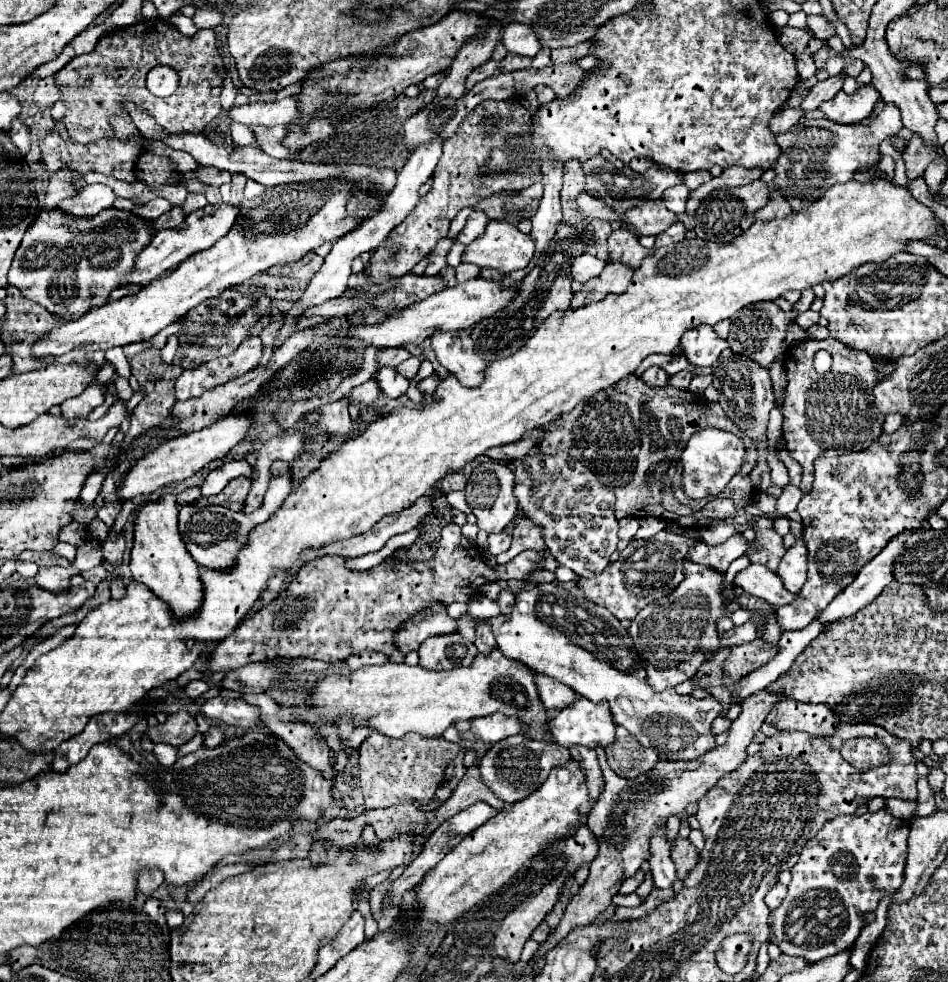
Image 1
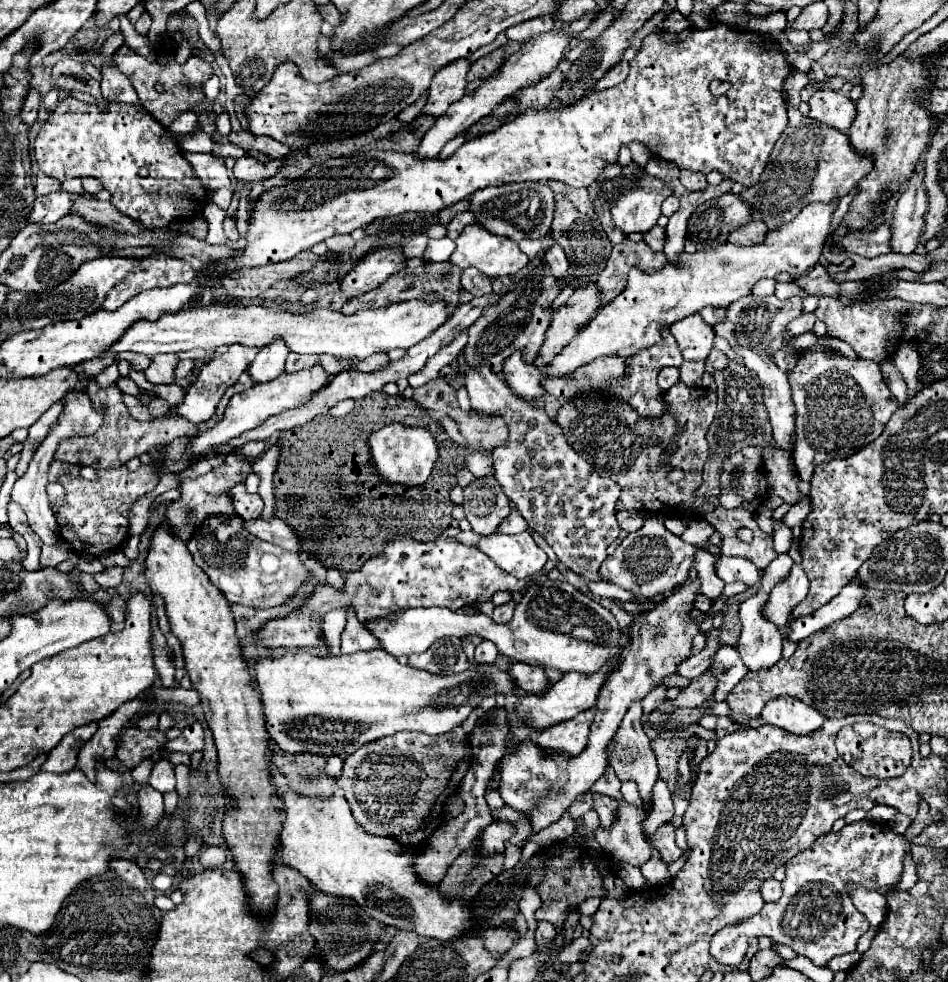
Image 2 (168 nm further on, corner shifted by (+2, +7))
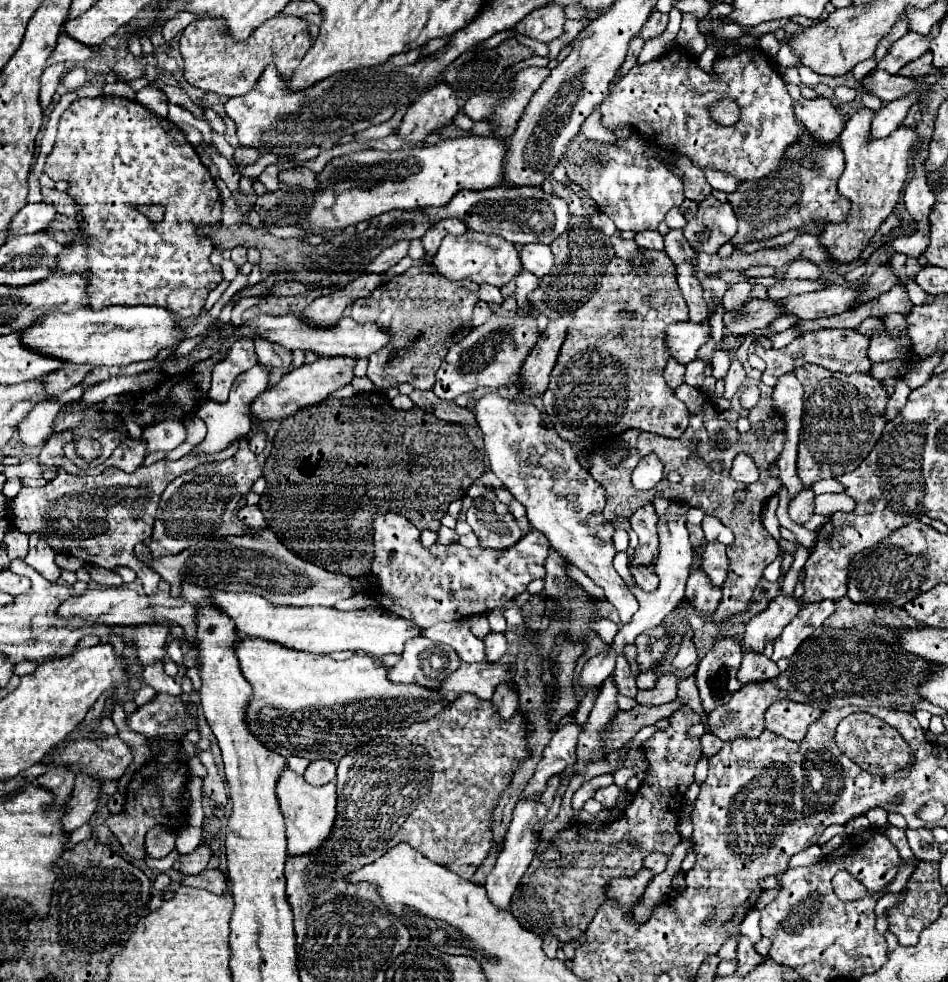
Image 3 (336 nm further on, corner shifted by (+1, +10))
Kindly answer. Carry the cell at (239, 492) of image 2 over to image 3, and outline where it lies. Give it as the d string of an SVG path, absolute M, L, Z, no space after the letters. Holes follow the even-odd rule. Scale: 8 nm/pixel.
M245 504L241 510L239 510L239 516L241 516L241 520L249 526L249 528L253 528L253 530L263 530L263 528L267 528L267 522L265 522L265 518L263 518L263 512L261 512L261 508L255 504L255 506L249 506L249 504Z

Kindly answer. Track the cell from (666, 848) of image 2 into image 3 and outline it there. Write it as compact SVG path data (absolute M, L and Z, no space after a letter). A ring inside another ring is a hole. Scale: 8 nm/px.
M689 706L673 712L669 728L657 730L645 742L645 758L649 762L647 782L637 792L633 804L611 824L603 824L593 830L587 824L571 824L557 832L551 842L539 842L539 854L535 854L529 870L523 874L513 898L511 914L519 924L539 936L553 934L561 942L577 940L579 934L593 920L597 908L607 900L607 886L615 878L629 878L643 868L643 858L649 852L673 854L673 848L681 842L677 832L677 804L693 782L695 764L701 758L701 738L691 734L693 724L701 722ZM547 846L557 848L561 858L553 862L541 860Z

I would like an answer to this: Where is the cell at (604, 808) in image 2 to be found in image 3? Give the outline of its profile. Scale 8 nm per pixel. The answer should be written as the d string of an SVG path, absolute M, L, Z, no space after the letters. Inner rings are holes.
M611 784L611 786L607 786L607 788L599 788L599 790L595 790L593 798L595 798L597 802L601 802L601 804L603 804L603 808L611 810L611 808L617 804L619 792L621 792L621 790L619 790L619 786Z

